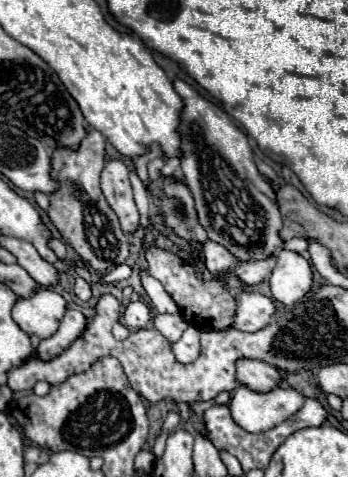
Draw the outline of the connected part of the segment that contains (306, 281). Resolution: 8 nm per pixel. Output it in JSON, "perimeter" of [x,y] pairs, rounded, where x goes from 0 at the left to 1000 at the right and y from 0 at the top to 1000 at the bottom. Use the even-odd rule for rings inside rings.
{"perimeter":[[[828,522],[799,524],[799,551],[776,581],[782,627],[833,644],[862,631],[897,602],[897,568],[885,547]]]}

